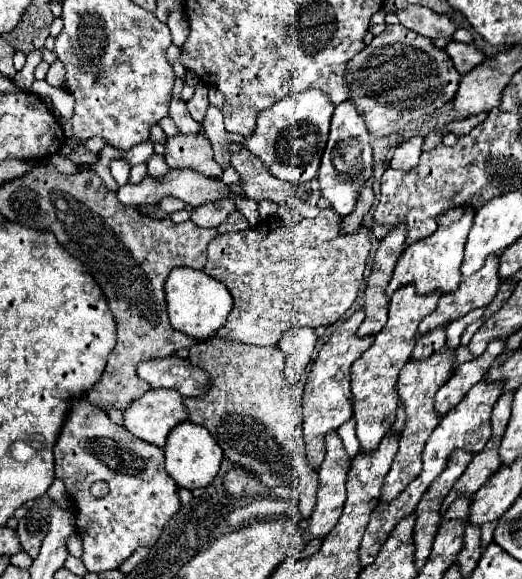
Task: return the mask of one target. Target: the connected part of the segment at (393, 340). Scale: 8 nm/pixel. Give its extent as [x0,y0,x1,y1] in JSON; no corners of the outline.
[351,284,441,452]

